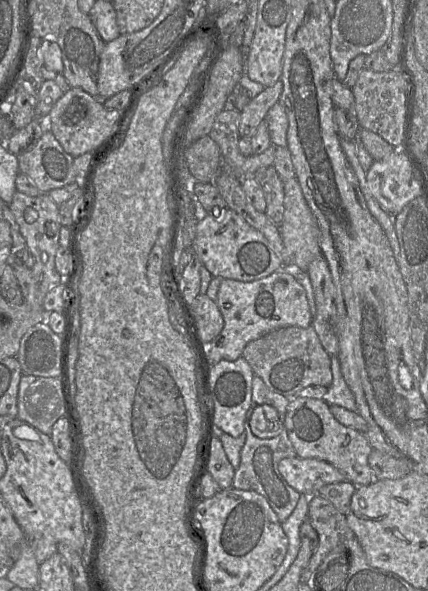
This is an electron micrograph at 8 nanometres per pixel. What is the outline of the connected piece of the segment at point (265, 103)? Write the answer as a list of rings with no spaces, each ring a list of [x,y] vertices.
[[[278,80],[251,99],[240,112],[238,131],[241,137],[252,137],[256,133],[260,123],[265,120],[269,109],[278,103],[282,91],[283,83]]]

